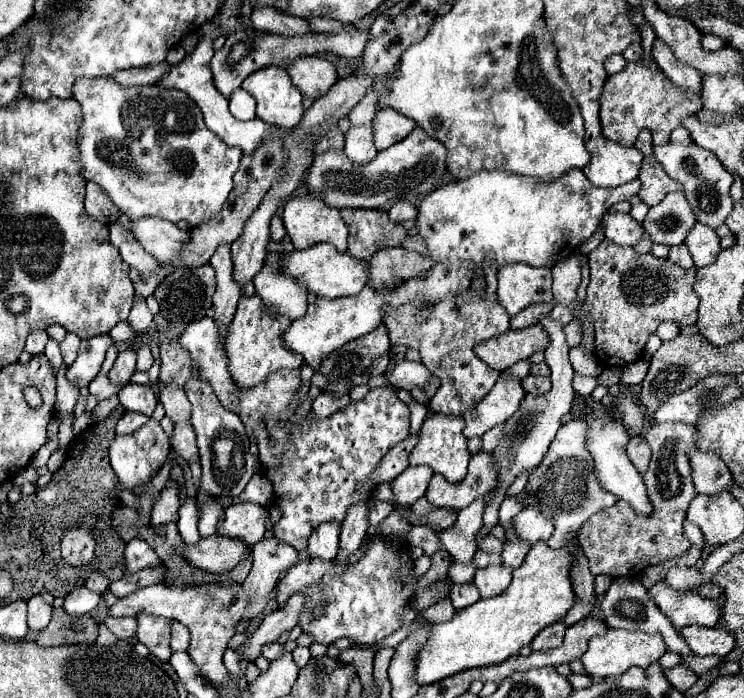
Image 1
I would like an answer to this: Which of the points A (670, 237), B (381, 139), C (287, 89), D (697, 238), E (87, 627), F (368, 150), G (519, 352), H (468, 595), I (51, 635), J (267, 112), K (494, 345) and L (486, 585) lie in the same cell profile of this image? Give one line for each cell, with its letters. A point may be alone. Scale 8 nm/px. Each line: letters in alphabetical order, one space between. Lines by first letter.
A
B
C J
D
E I
F
G K
H
L

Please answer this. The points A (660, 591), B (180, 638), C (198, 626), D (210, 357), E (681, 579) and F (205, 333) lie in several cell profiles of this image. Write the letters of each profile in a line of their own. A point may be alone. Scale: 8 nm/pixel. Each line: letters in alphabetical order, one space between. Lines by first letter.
A
B
C
D F
E

